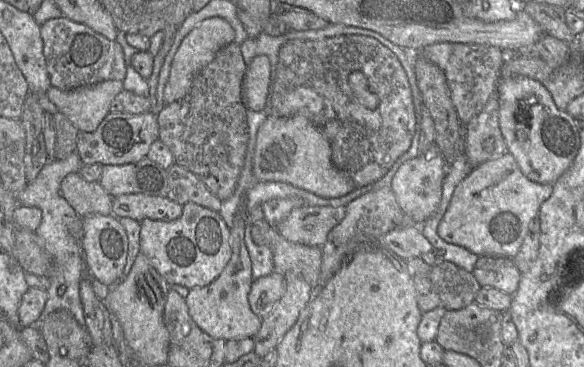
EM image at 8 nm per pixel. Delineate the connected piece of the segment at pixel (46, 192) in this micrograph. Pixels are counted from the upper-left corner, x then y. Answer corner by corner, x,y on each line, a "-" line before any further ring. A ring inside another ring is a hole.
76,151
65,159
49,160
36,179
31,183
27,183
25,188
16,196
20,206
34,206
42,211
41,222
35,234
54,262
54,274
49,278
49,288
47,290
48,299
40,318
31,326
40,332
45,318
50,313
61,309
69,310
78,323
85,327
84,310
80,298
80,284
86,276
86,265
80,244
69,233
66,226
68,219
75,217
77,214
60,194
63,179
70,173
79,172
81,167
82,161

